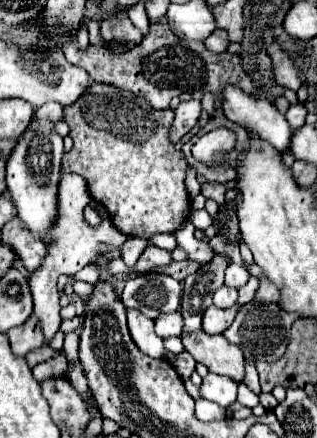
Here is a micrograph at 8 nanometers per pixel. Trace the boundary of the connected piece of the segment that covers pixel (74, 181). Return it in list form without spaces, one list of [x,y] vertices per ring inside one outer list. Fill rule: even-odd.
[[[62,174],[60,184],[58,184],[58,218],[50,230],[52,242],[48,244],[48,252],[44,262],[38,266],[38,270],[30,278],[30,290],[34,298],[34,314],[42,322],[42,330],[46,336],[46,342],[52,340],[52,336],[60,328],[60,294],[56,290],[56,282],[62,274],[76,274],[88,264],[94,264],[98,260],[106,260],[106,250],[114,248],[120,250],[122,244],[126,242],[128,236],[124,236],[110,220],[104,220],[102,226],[88,226],[88,222],[82,216],[84,206],[90,204],[90,192],[88,184],[78,176],[78,174]]]

